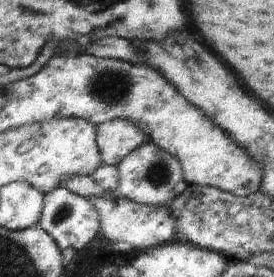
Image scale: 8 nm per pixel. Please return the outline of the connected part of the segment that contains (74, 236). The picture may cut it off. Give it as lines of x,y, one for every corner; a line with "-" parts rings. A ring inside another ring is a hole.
59,186
57,189
44,194
44,206
38,224
55,240
61,251
67,249
67,247
71,247
76,251
83,249
91,243
100,231
100,217
97,208
90,202
88,197
77,195
65,186

